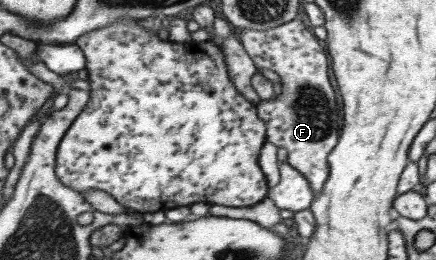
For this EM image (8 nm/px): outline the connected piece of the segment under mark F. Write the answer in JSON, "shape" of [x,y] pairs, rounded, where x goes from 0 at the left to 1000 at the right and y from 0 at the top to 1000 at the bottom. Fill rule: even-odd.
{"shape":[[[686,69],[612,119],[562,108],[553,119],[553,154],[592,265],[619,265],[642,292],[644,358],[589,400],[594,454],[610,465],[612,535],[656,573],[661,623],[700,681],[725,754],[755,681],[750,604],[775,550],[778,450],[750,296],[743,173]]]}

